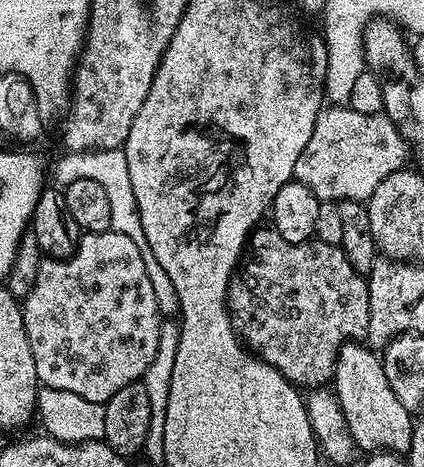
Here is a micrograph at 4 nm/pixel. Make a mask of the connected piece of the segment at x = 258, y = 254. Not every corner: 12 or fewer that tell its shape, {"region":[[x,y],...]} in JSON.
{"region":[[264,225],[228,313],[297,388],[367,336],[368,280],[340,246]]}

